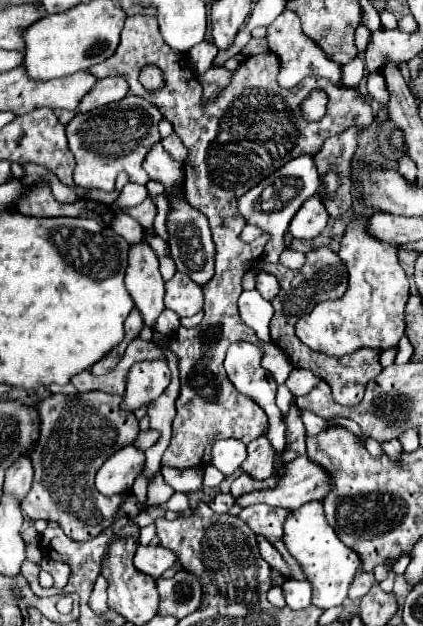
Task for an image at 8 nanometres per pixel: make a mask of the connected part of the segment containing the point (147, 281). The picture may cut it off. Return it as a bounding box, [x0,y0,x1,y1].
[125,241,165,331]

